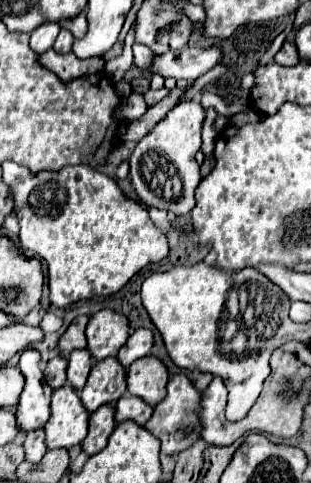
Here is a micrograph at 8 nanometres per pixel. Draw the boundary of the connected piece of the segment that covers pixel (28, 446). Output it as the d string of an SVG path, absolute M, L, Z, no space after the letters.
M37 429L37 431L31 431L31 433L25 435L25 443L23 443L23 447L25 447L25 461L29 461L33 465L41 461L41 457L47 451L47 447L43 443L43 435L45 435L43 429Z

